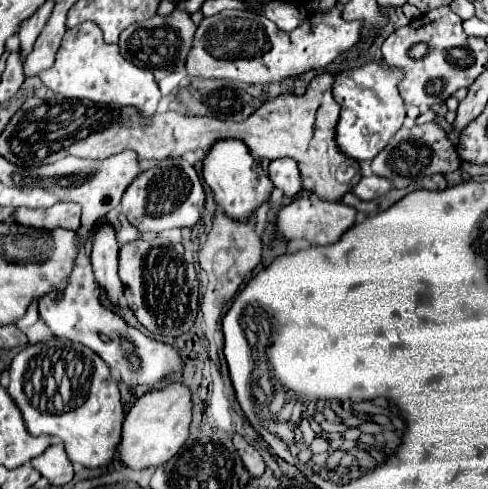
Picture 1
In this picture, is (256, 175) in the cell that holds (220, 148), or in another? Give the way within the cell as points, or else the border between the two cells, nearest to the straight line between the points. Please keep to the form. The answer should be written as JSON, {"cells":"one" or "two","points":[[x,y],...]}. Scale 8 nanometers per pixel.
{"cells":"one","points":[[253,176]]}

